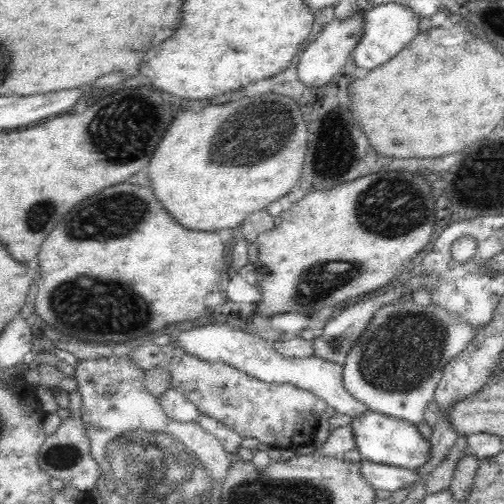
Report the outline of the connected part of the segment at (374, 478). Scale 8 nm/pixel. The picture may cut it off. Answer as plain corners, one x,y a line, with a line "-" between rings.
365,459
358,462
358,473
364,477
366,483
382,495
390,495
392,491
402,486
412,487
414,480
418,480
418,473
414,469
370,462

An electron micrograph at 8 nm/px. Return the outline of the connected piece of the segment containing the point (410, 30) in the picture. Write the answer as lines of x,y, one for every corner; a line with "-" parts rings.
384,3
373,6
361,14
365,20
361,39
353,50
351,67
374,70
394,58
420,32
420,16
402,3

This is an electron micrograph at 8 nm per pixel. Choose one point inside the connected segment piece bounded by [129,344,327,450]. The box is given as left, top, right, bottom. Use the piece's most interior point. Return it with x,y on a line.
280,415

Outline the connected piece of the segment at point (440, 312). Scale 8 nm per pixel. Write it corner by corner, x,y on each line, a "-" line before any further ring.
409,299
382,306
370,320
366,329
346,356
342,364
342,387
354,399
366,405
368,411
384,414
387,417
408,421
417,428
423,420
424,410
434,401
435,390
440,384
448,362
462,354
478,336
480,329
474,329
463,315
452,315
448,310
434,304
418,306

